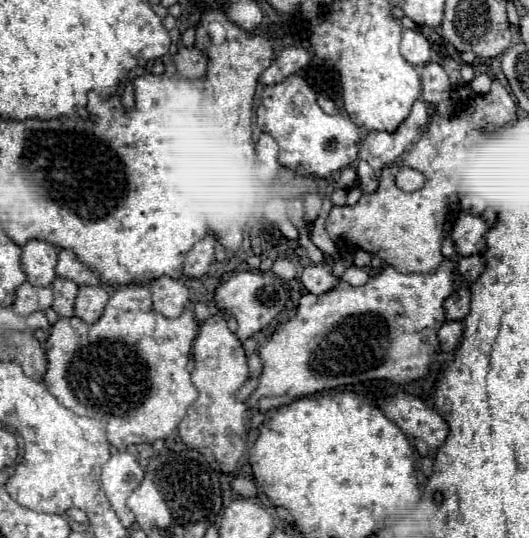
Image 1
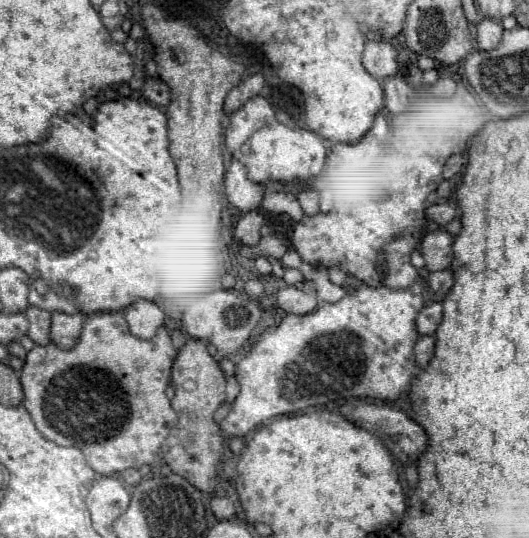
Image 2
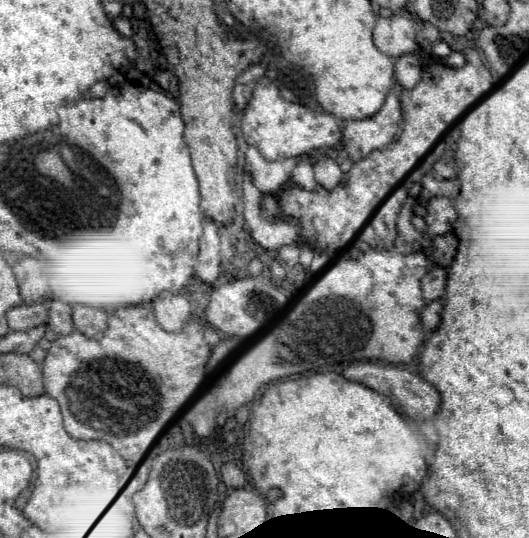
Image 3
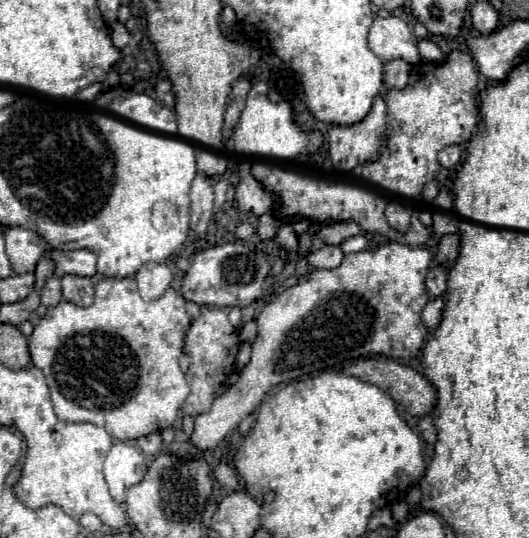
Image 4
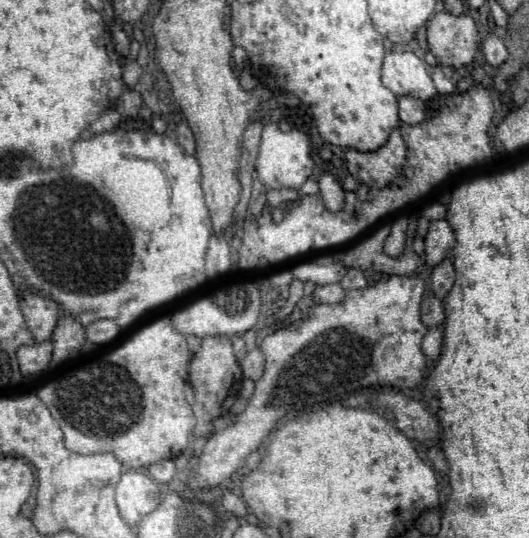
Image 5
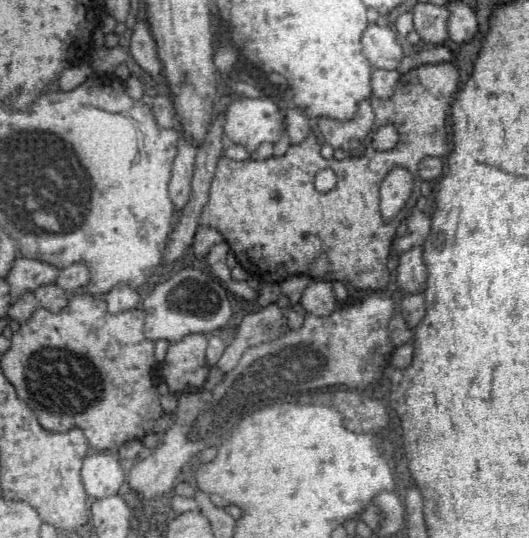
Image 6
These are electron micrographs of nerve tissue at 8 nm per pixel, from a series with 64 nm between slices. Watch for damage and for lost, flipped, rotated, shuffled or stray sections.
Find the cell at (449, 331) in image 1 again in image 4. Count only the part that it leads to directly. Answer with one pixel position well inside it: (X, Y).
(431, 316)

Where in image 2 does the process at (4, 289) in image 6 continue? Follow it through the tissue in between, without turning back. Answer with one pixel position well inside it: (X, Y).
(5, 328)

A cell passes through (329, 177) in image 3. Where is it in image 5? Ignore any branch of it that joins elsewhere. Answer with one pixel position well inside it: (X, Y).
(333, 195)

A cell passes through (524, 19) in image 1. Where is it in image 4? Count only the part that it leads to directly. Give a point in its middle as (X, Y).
(485, 19)

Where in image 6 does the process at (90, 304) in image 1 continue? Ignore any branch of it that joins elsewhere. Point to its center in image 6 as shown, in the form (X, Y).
(54, 298)

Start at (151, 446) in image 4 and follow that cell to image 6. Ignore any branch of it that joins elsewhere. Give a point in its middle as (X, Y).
(130, 451)

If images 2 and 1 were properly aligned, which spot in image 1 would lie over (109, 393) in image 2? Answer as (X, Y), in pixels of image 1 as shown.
(130, 367)

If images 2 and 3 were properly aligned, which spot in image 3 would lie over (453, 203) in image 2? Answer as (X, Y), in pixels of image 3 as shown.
(454, 160)

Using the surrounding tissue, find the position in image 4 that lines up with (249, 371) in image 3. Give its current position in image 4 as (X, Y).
(260, 373)

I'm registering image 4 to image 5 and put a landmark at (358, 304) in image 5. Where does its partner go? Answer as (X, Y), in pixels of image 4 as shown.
(361, 272)

